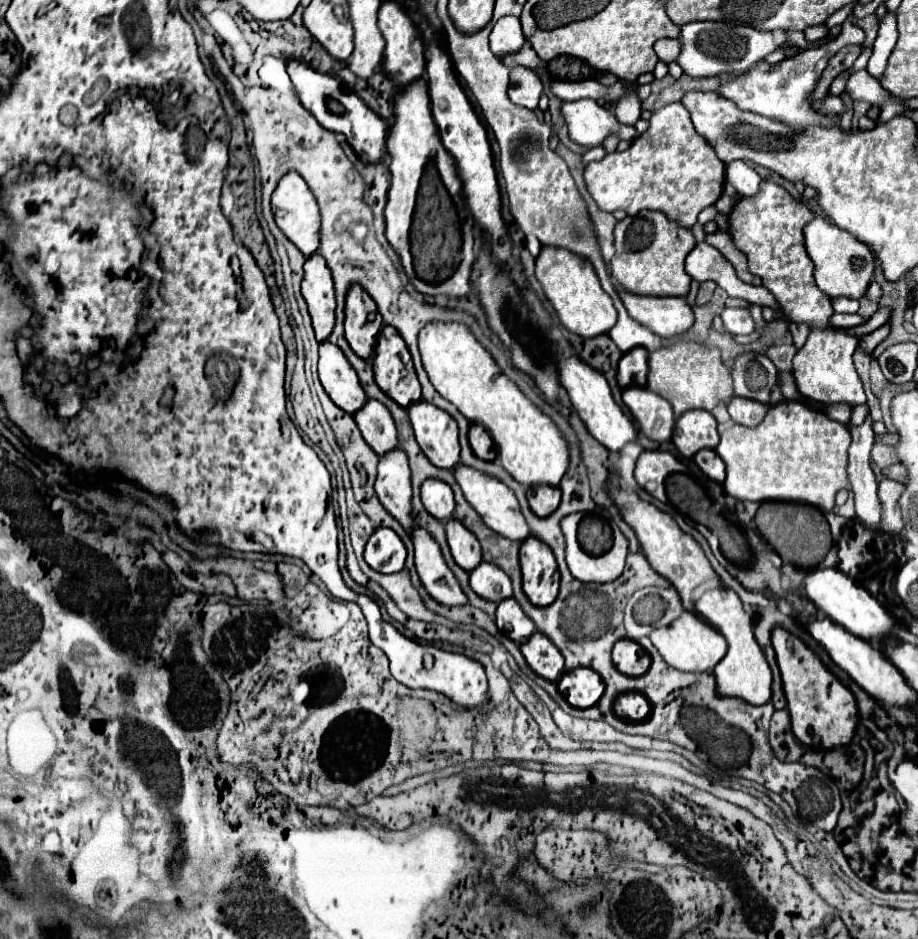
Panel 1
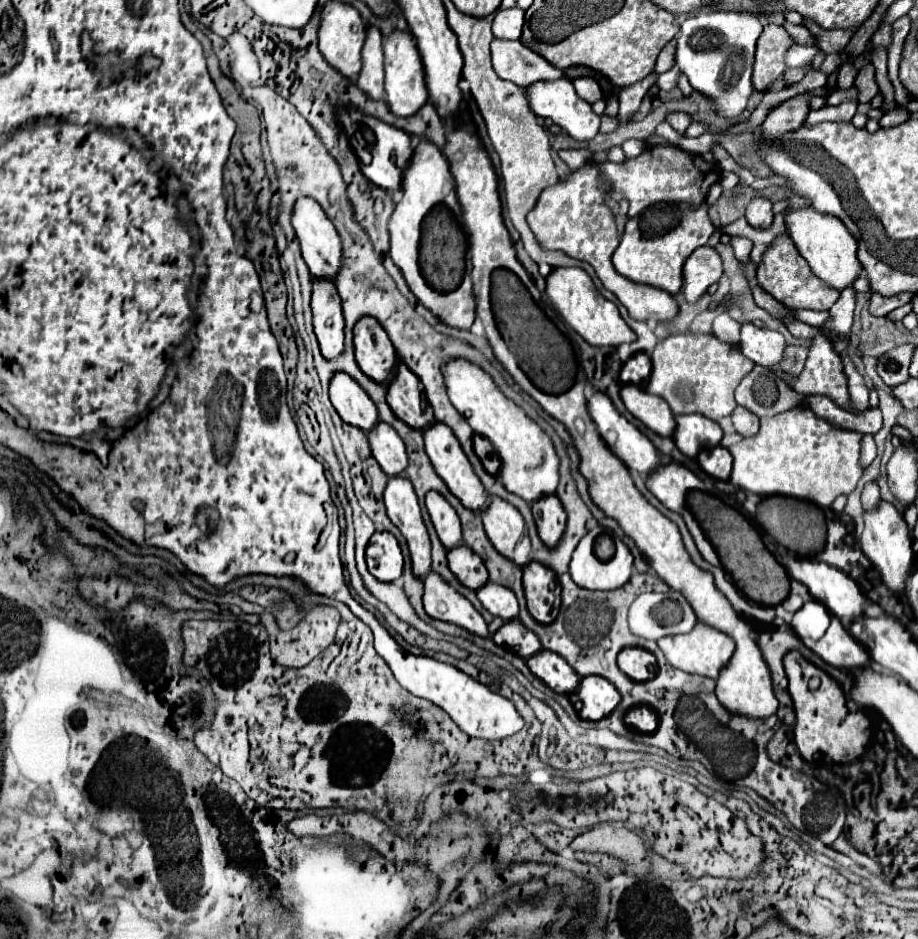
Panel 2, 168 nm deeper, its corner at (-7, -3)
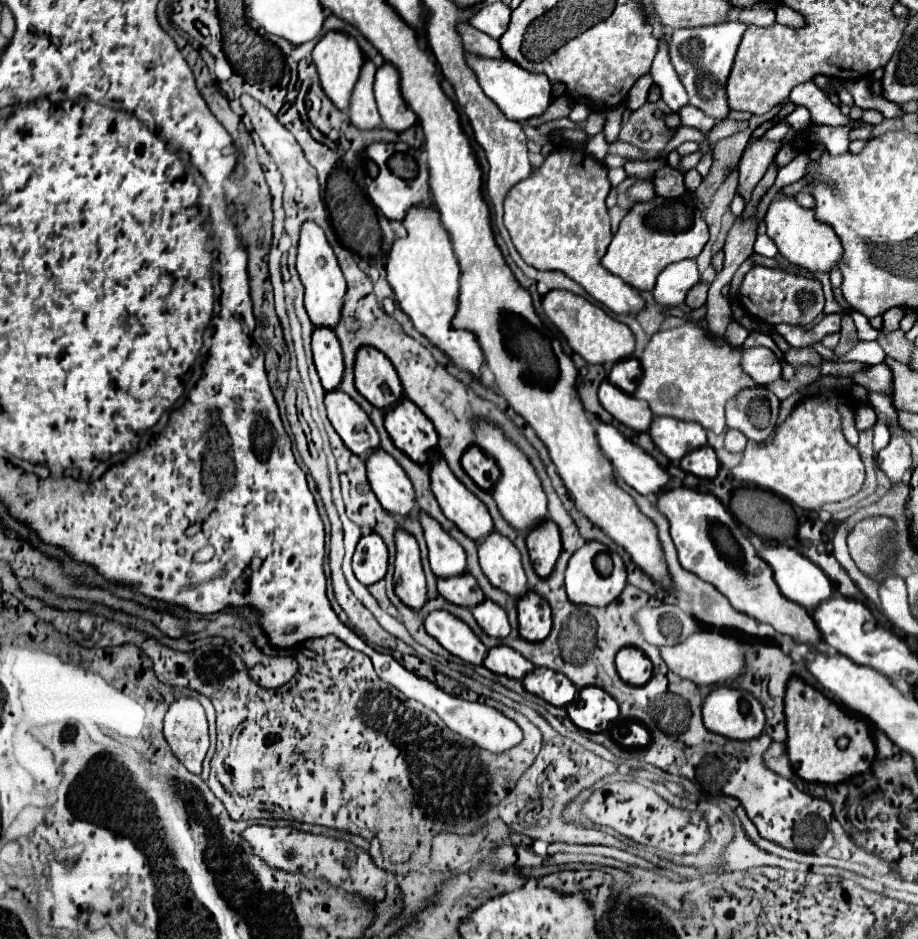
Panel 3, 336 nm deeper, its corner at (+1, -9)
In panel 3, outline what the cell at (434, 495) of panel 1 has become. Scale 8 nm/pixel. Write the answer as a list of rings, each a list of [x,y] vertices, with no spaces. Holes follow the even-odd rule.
[[[419,512],[419,520],[425,530],[433,574],[449,578],[467,572],[465,550],[451,536],[447,536],[447,532],[443,532],[443,528],[439,528],[439,524],[431,520],[431,516],[423,516],[423,512]]]

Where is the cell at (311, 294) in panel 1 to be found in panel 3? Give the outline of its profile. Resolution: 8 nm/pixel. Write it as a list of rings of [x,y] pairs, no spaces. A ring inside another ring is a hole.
[[[315,328],[311,336],[313,362],[325,390],[339,388],[343,376],[343,354],[339,340],[331,328]]]

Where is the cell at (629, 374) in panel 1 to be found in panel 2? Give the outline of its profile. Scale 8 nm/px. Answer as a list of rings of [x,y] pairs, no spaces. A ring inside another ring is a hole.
[[[633,354],[621,368],[621,382],[623,384],[635,384],[639,388],[645,388],[651,376],[651,358],[647,354]]]

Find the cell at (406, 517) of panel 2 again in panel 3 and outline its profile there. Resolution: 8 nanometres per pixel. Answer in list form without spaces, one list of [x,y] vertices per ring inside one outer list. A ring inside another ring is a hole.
[[[397,528],[395,530],[395,546],[397,546],[395,592],[407,606],[419,610],[427,600],[419,544],[409,532],[405,532],[403,528]]]

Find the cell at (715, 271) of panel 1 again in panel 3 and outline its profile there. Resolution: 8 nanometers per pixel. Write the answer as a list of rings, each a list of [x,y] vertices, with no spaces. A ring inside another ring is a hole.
[[[681,260],[667,266],[659,276],[653,290],[655,300],[661,306],[681,306],[687,298],[687,292],[701,282],[701,274],[697,270],[697,262]]]

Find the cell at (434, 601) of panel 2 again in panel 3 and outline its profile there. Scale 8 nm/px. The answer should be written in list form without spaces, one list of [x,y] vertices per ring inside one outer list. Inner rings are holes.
[[[433,610],[425,618],[425,630],[433,636],[445,650],[459,656],[469,664],[483,664],[487,648],[473,634],[473,630],[457,616],[447,610]]]

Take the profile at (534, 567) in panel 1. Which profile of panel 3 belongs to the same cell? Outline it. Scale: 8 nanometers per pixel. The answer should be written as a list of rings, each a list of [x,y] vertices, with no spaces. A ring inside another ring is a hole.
[[[527,592],[523,600],[517,600],[519,610],[519,634],[529,642],[539,642],[549,636],[551,608],[537,592]]]

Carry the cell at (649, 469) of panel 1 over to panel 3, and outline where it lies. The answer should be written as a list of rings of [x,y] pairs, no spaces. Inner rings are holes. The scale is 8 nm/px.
[[[685,486],[669,488],[667,492],[659,492],[657,508],[671,524],[671,538],[675,542],[675,548],[679,552],[679,562],[683,564],[683,568],[697,574],[705,582],[711,582],[729,600],[729,604],[735,610],[739,610],[739,612],[743,612],[743,614],[747,614],[747,616],[751,616],[751,618],[755,618],[763,624],[773,626],[781,634],[789,634],[793,638],[793,642],[807,644],[809,650],[815,650],[815,646],[823,642],[821,636],[819,636],[819,630],[815,630],[815,620],[811,620],[811,614],[803,606],[787,600],[779,592],[779,588],[773,580],[771,568],[767,568],[767,564],[757,556],[755,548],[743,536],[739,522],[733,518],[733,514],[713,494],[697,492],[697,490],[691,490],[691,488],[685,488]],[[715,520],[719,524],[725,524],[735,534],[735,540],[739,542],[739,546],[745,554],[745,566],[743,568],[735,568],[733,564],[725,562],[725,558],[719,554],[715,542],[709,536],[709,526]]]

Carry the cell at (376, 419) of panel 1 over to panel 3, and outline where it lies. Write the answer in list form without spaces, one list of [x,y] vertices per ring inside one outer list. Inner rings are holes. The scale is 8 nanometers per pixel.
[[[385,450],[375,452],[375,456],[371,456],[371,460],[365,462],[367,462],[367,478],[381,506],[389,514],[407,516],[415,508],[413,502],[415,494],[411,480],[407,478],[399,462]]]

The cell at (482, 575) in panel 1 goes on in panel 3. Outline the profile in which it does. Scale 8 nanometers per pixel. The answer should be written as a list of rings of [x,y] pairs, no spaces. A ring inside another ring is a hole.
[[[483,600],[473,608],[473,616],[485,634],[495,638],[505,638],[509,634],[509,620],[503,608],[499,608],[493,600]]]

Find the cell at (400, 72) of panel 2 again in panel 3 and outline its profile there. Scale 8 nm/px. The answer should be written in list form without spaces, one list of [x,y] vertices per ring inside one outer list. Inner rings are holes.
[[[385,62],[377,68],[375,74],[375,100],[383,126],[393,132],[403,132],[417,122],[415,112],[407,106],[401,96],[401,78],[397,68],[391,62]]]

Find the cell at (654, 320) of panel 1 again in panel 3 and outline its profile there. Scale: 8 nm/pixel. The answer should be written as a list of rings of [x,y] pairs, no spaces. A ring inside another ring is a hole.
[[[557,148],[549,158],[545,158],[545,162],[543,162],[543,166],[541,166],[539,170],[535,170],[527,180],[523,180],[523,182],[519,182],[515,188],[511,188],[511,192],[509,192],[507,198],[505,198],[505,226],[507,226],[509,234],[511,234],[511,240],[513,240],[515,248],[517,248],[517,252],[525,256],[523,260],[525,260],[529,266],[533,266],[533,268],[537,268],[537,270],[559,270],[559,272],[567,274],[569,278],[573,278],[575,282],[579,282],[597,302],[605,304],[605,306],[607,306],[611,312],[615,312],[615,314],[637,314],[637,312],[645,310],[645,300],[643,300],[641,292],[635,290],[635,288],[631,288],[629,284],[625,284],[621,278],[617,278],[617,276],[613,276],[613,274],[607,276],[609,272],[605,272],[605,268],[601,266],[601,256],[605,254],[605,250],[607,250],[607,246],[609,246],[609,242],[611,242],[611,238],[613,238],[611,226],[609,226],[609,214],[607,214],[607,206],[605,206],[605,198],[609,196],[609,192],[611,192],[611,182],[609,182],[609,178],[607,178],[607,168],[605,168],[599,160],[595,160],[595,158],[593,158],[591,154],[587,154],[585,150]],[[607,278],[613,278],[615,284],[611,284]]]

